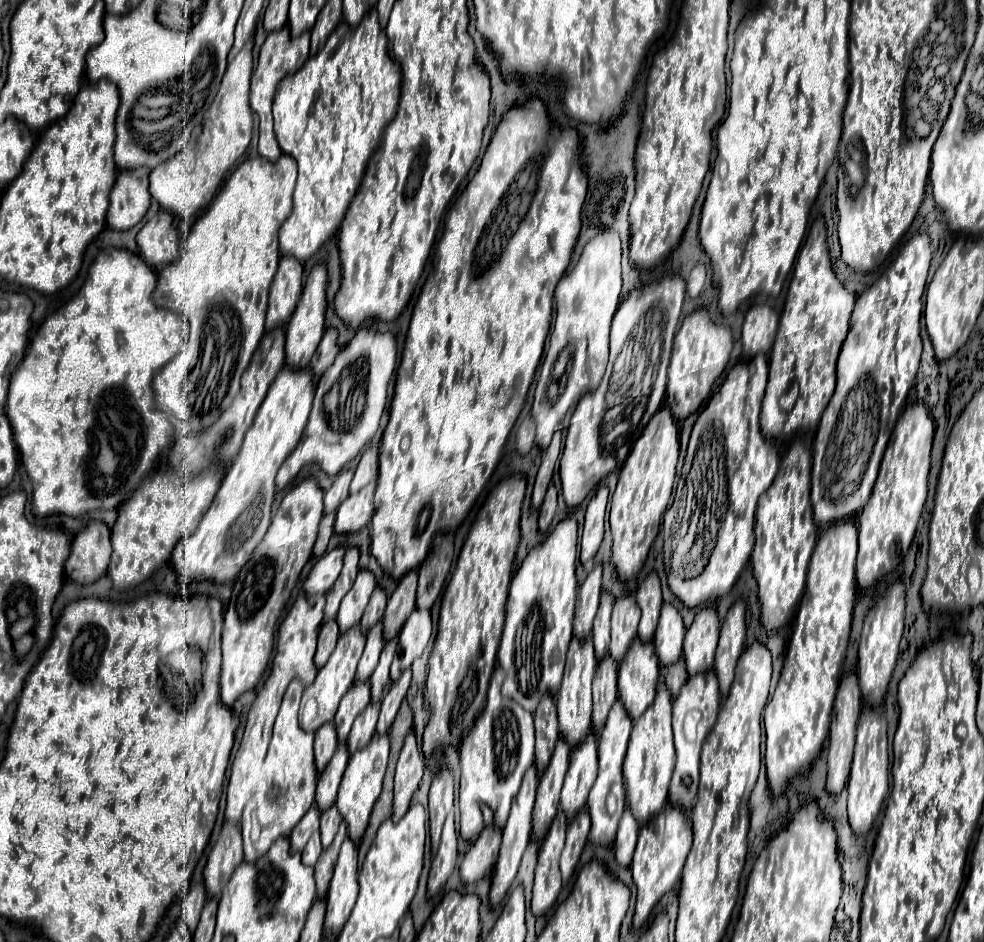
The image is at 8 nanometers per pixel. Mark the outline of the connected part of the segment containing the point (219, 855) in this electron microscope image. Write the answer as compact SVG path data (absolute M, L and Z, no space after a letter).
M224 822L220 838L208 856L204 868L204 884L210 898L220 898L222 888L230 882L234 868L244 860L242 830L238 824Z

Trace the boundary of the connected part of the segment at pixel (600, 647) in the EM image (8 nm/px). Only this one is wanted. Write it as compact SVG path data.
M602 592L600 608L598 608L598 614L596 614L596 618L594 618L594 632L592 632L592 642L594 642L594 648L596 648L596 658L598 658L598 660L602 660L602 658L608 654L612 606L614 606L612 594Z

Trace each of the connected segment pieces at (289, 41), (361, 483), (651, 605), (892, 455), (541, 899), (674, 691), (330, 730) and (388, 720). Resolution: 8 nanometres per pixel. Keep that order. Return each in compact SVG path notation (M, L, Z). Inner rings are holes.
M282 28L278 32L270 32L266 36L266 42L260 48L260 58L258 58L258 66L252 74L252 90L250 90L250 106L252 110L260 116L260 140L258 140L258 152L260 156L264 156L266 160L274 162L282 156L280 144L276 140L274 134L274 120L272 120L272 100L274 100L274 92L278 82L292 74L298 72L298 68L302 68L302 64L308 60L308 50L310 50L310 32L304 32L298 38L292 38L288 28Z
M372 446L360 458L360 464L354 472L354 480L350 484L350 494L362 490L366 484L370 484L370 480L376 480L376 476L378 476L378 448Z
M652 572L640 584L640 588L636 592L636 602L638 602L638 608L642 610L642 618L640 618L640 626L638 626L638 638L652 642L654 632L656 632L656 624L658 624L658 616L660 616L660 608L662 608L660 578L656 572Z
M914 404L900 414L888 448L884 452L874 492L868 504L864 506L862 514L858 516L860 548L856 560L856 580L860 590L874 586L882 576L892 572L902 562L914 540L916 526L928 496L932 438L934 420L926 406Z
M558 810L540 850L538 850L538 866L536 866L536 878L534 878L534 894L532 894L532 914L534 916L544 916L552 904L556 902L560 888L562 888L562 878L560 878L560 854L564 848L566 840L566 816Z
M680 658L676 664L668 666L668 670L666 670L666 676L664 676L664 684L668 686L668 690L670 690L672 698L674 698L674 696L678 696L678 692L680 692L682 684L686 684L686 680L688 680L686 664L684 664L684 660Z
M324 724L322 728L318 728L316 732L316 740L314 740L314 754L316 754L316 770L322 774L322 770L326 768L326 764L330 762L334 750L336 750L336 728L334 724Z
M406 670L406 672L402 672L402 676L396 682L392 682L388 694L382 700L382 710L380 710L380 718L378 718L378 734L388 734L390 726L398 714L398 708L406 696L406 690L410 686L410 678L412 678L412 672Z

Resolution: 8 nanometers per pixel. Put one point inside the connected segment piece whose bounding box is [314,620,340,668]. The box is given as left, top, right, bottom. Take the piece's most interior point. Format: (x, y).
(329, 633)

